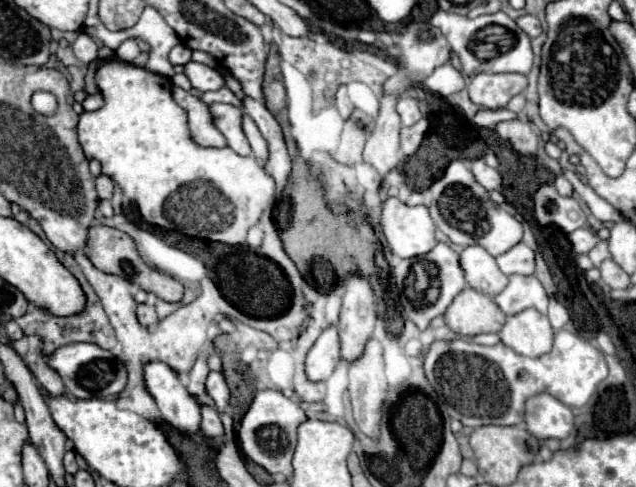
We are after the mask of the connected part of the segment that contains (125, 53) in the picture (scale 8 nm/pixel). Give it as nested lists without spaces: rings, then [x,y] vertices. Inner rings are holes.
[[[127,39],[117,47],[115,53],[117,53],[117,59],[121,59],[121,61],[133,61],[141,51],[139,51],[135,39]]]

